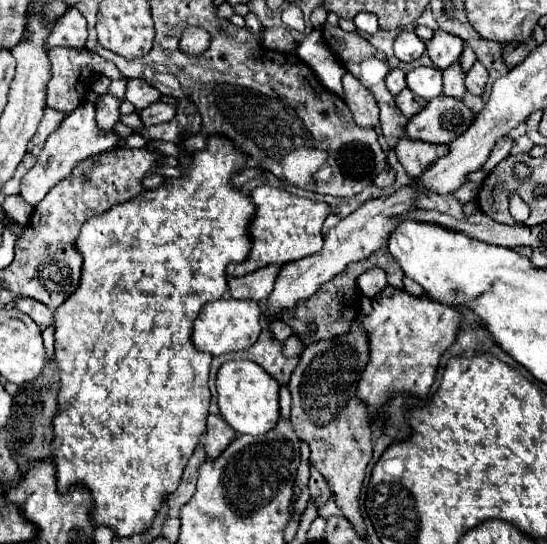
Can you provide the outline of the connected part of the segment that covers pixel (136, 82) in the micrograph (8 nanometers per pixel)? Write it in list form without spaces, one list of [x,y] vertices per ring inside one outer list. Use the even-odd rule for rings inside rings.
[[[130,79],[126,87],[126,99],[136,107],[136,111],[142,111],[142,107],[148,107],[150,103],[158,101],[162,93],[150,85],[146,85],[142,79]]]

